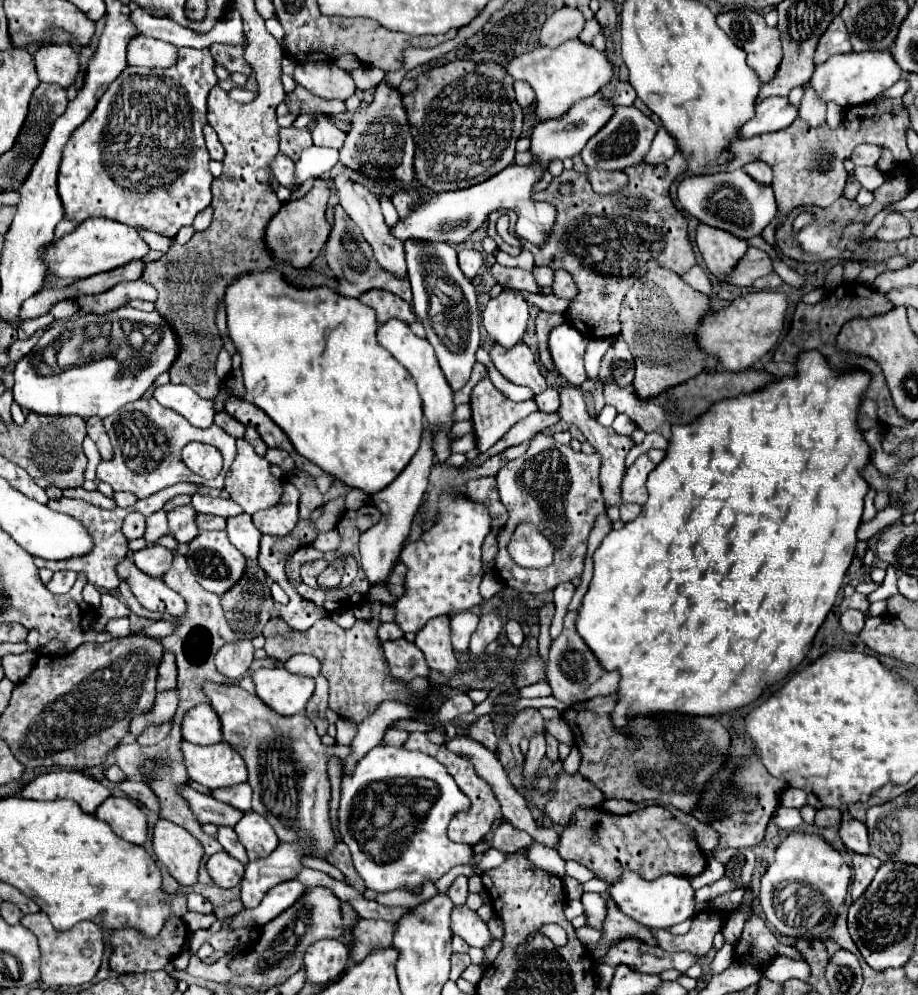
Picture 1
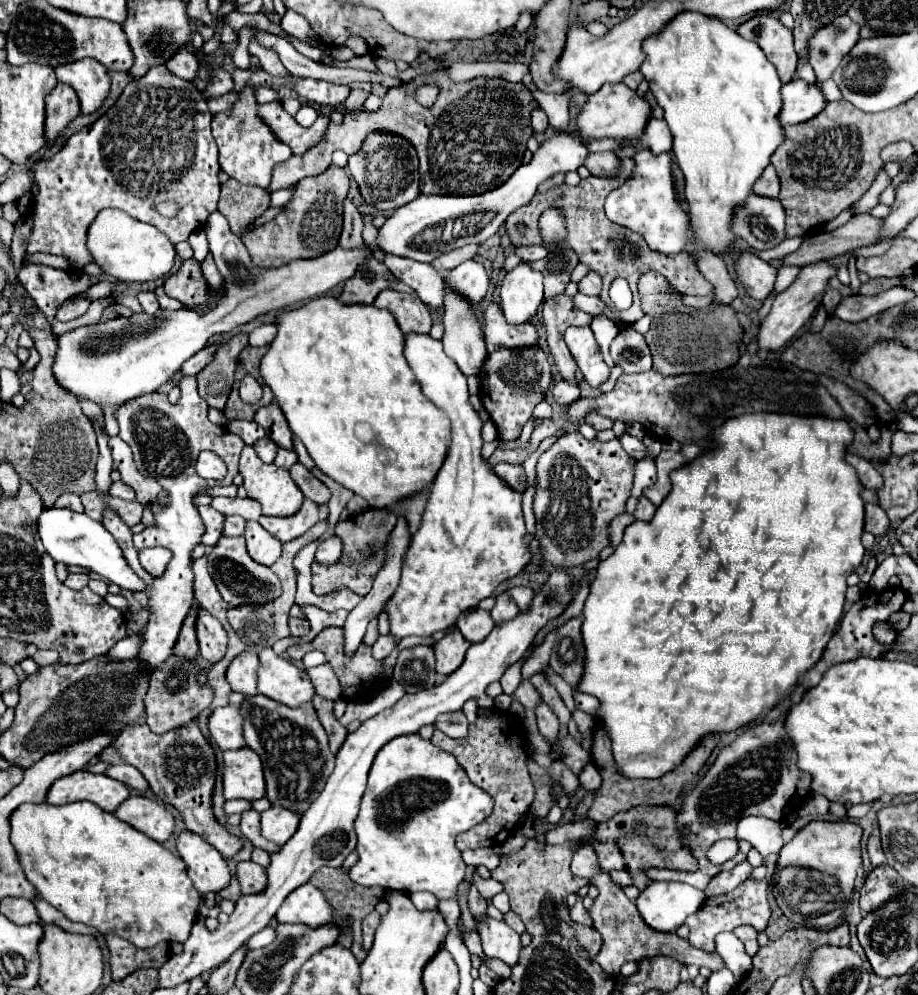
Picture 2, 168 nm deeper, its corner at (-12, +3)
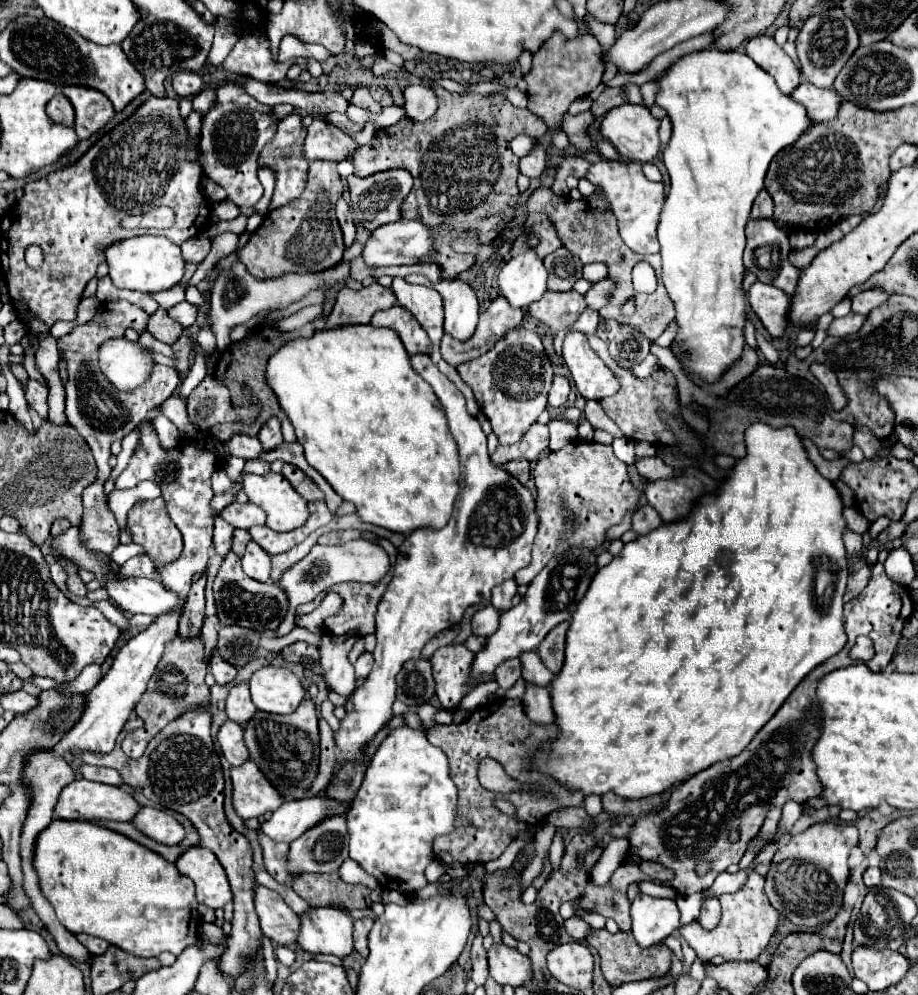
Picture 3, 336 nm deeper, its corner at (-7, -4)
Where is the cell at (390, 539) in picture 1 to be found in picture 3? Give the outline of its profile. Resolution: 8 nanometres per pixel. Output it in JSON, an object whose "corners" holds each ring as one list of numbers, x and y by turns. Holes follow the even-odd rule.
{"corners":[[349,631,345,635,323,633,319,643,323,679,327,681,329,689,337,691,339,695,351,695,355,691,355,671,349,663,349,651,359,637,359,631]]}

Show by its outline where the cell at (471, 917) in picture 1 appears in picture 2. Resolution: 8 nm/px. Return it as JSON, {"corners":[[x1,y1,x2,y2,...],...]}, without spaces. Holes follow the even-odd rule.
{"corners":[[486,918,478,924,478,932,482,938,482,948,488,958,498,958,508,966,516,966,520,960,520,934,516,934,504,920]]}

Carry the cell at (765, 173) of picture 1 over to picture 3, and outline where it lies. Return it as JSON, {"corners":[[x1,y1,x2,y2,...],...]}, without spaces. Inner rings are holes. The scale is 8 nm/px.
{"corners":[[767,189,759,191,759,195,753,203,753,209,751,209,751,217,761,219,761,217,771,217,771,215,773,215,773,199,767,193]]}

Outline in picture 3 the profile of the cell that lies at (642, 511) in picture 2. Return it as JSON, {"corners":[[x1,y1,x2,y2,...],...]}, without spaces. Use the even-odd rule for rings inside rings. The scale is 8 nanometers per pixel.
{"corners":[[643,505,643,507,639,507,637,511,635,511,635,515,633,515,633,531,635,533,639,533,639,535,645,535,645,533,649,533,649,531,653,531,655,527,659,527,663,521,661,521,661,517,659,517,659,513,653,509,653,507,649,507,649,505]]}

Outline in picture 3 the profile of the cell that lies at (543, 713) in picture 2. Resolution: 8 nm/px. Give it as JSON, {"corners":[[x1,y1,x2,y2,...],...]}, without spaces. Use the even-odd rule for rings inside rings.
{"corners":[[527,685,527,691,523,695,523,707,525,715,533,719,537,725,551,725,555,723,555,713,551,707,551,695,547,687,533,687]]}

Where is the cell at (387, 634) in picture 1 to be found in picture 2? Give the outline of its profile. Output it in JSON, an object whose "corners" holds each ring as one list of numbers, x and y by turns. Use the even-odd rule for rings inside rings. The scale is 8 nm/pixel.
{"corners":[[380,636,376,640,376,644,372,646,372,656,376,660,384,660,386,656,390,656,390,652,396,648,396,640,392,640,392,636]]}

